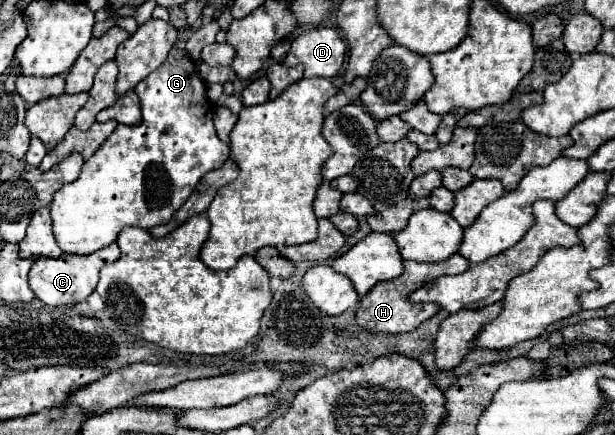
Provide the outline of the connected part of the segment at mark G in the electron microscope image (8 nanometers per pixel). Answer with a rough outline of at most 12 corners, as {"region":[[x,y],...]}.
{"region":[[171,49],[51,201],[63,253],[167,223],[229,159],[197,65]]}

